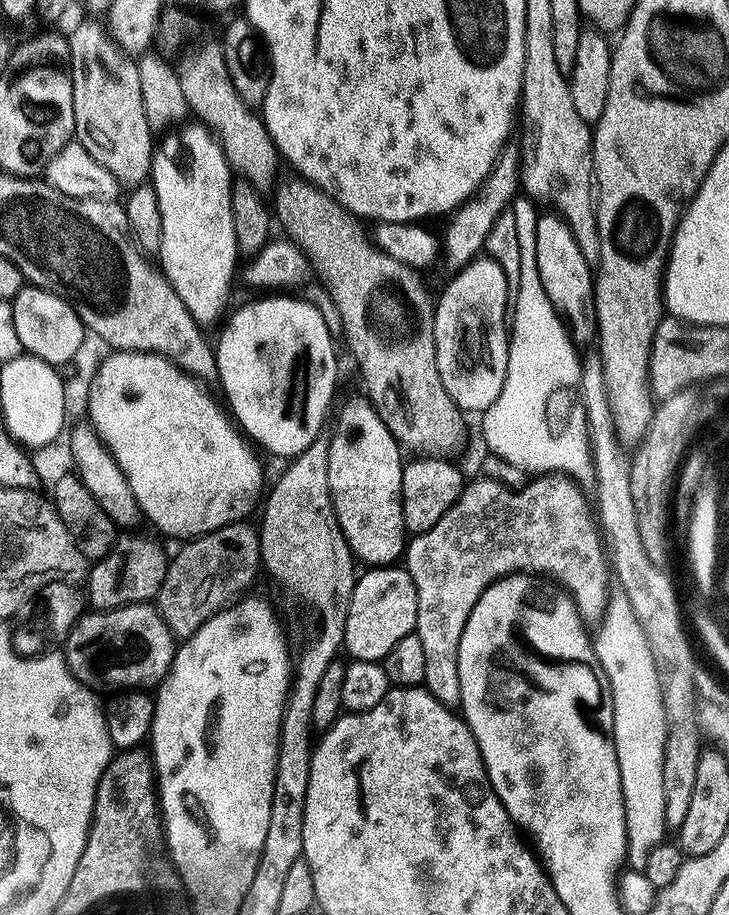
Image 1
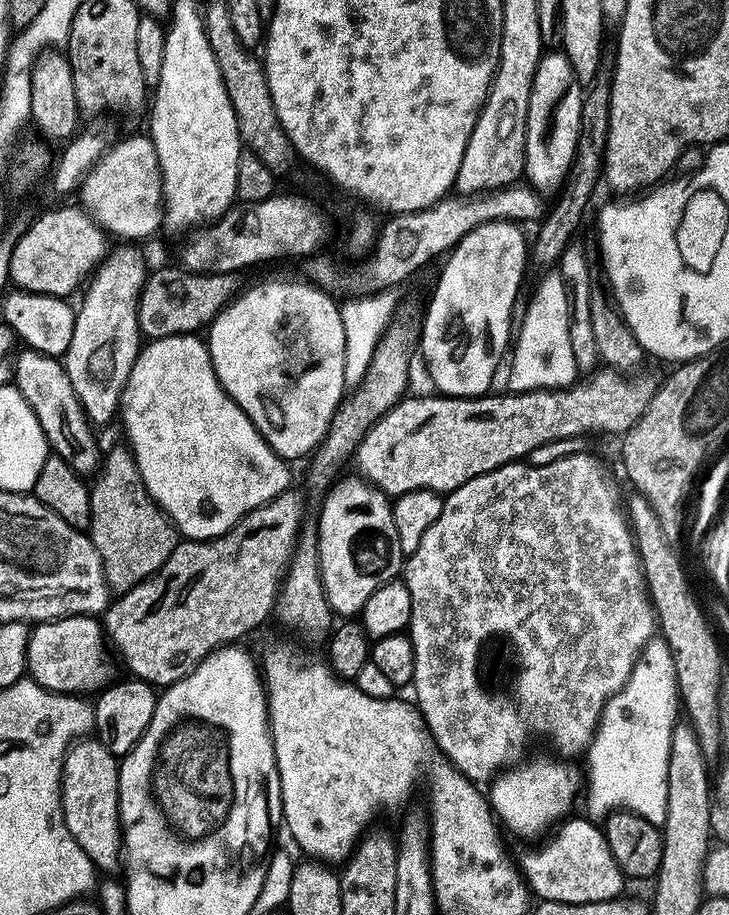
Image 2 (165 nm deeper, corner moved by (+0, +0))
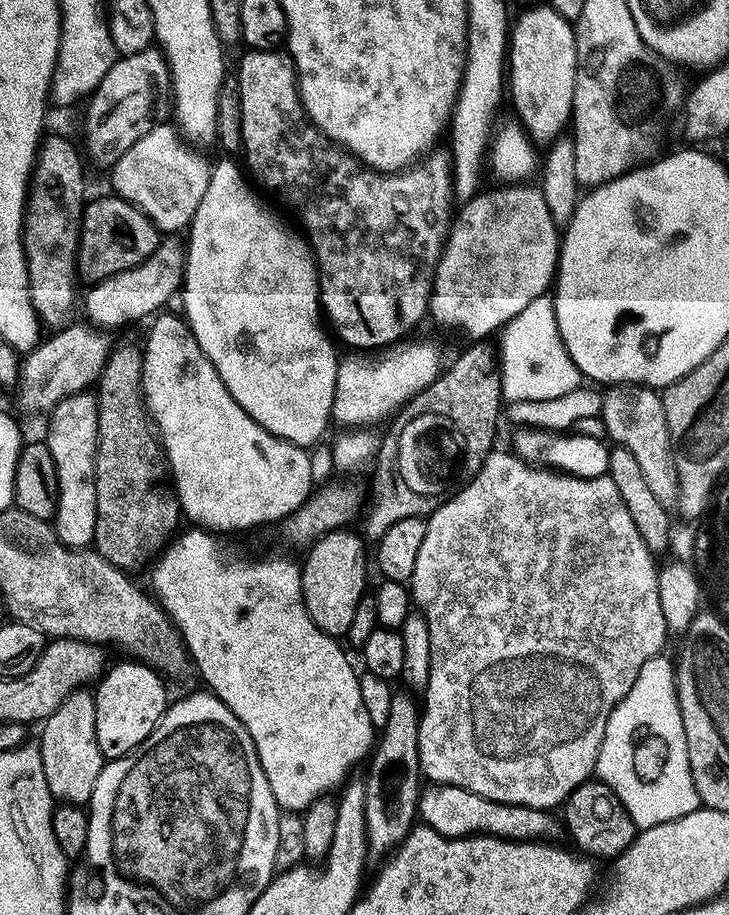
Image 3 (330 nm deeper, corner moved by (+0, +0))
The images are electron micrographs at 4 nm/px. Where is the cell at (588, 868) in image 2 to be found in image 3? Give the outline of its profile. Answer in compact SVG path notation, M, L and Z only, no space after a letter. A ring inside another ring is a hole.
M429 783L420 793L418 816L427 827L438 830L438 834L458 838L459 836L500 836L504 840L543 841L558 826L551 811L543 808L527 808L517 804L494 802L474 794L462 786Z

